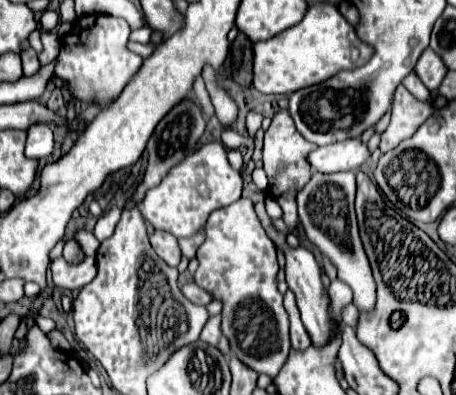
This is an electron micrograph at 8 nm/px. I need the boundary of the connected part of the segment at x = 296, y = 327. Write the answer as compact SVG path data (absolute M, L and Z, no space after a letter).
M291 291L285 293L285 309L289 313L289 321L291 321L291 347L293 349L307 349L311 345L311 339L301 323L301 317L299 317L299 309L295 305L295 295L291 295Z

